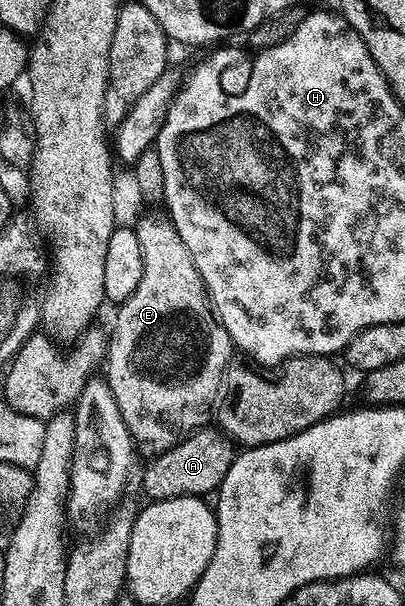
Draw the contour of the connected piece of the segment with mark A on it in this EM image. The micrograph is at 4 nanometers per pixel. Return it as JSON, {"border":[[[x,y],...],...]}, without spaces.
{"border":[[[216,427],[198,429],[174,447],[155,454],[149,460],[152,462],[144,469],[144,489],[153,502],[165,501],[168,497],[204,497],[215,494],[226,471],[232,466],[233,456],[234,445],[227,433]]]}

